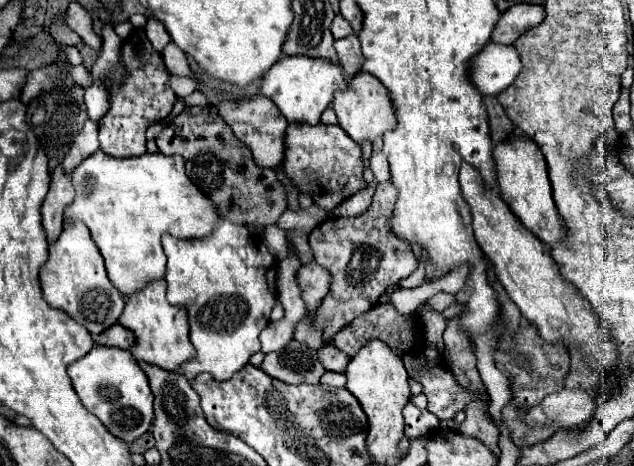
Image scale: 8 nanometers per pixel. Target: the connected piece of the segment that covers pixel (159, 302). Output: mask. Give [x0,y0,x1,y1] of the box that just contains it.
[118,280,194,370]

